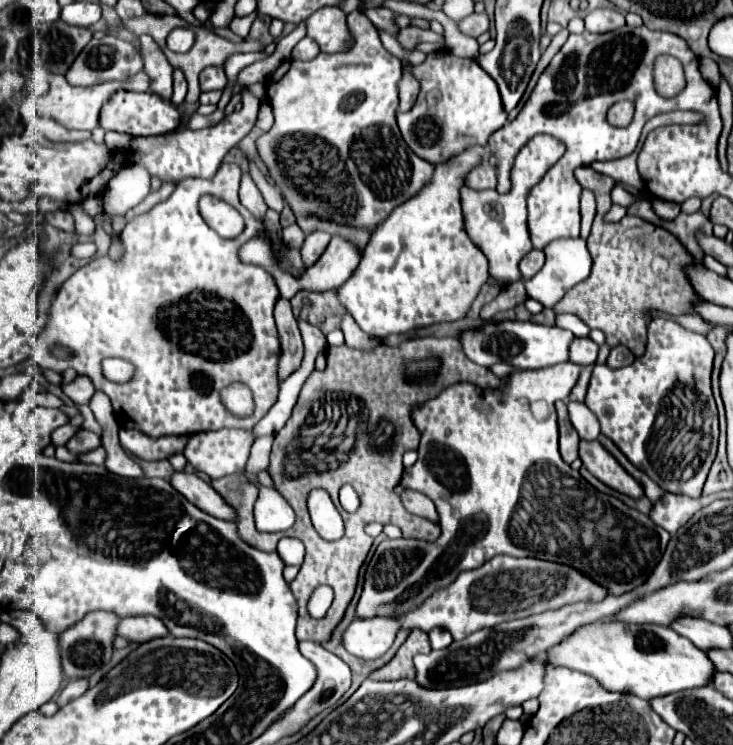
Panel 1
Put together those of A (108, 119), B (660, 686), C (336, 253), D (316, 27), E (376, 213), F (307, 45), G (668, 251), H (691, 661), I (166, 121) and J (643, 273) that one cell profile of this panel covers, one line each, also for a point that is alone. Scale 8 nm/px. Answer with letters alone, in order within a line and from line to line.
A I
B H
C
D
E
F
G J

